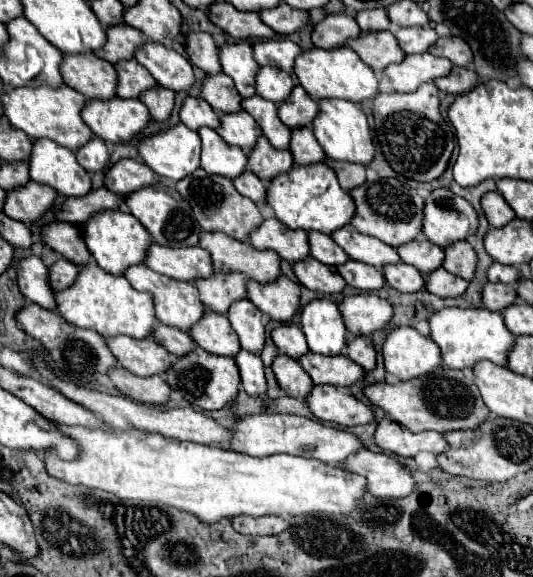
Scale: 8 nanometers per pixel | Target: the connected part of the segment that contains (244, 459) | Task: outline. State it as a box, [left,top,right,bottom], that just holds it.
[43,422,365,524]

